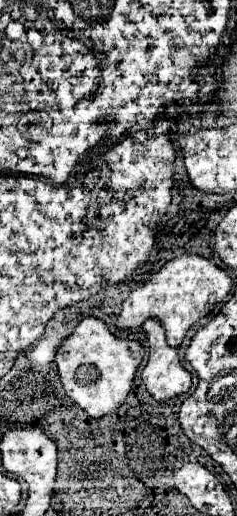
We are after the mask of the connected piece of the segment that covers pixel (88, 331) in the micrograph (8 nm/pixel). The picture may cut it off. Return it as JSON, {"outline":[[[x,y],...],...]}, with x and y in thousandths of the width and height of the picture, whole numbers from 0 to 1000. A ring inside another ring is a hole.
{"outline":[[[397,612],[346,616],[312,643],[253,667],[236,709],[278,764],[388,810],[473,802],[557,756],[565,725],[608,694],[608,674],[574,659],[481,651],[456,632]]]}

